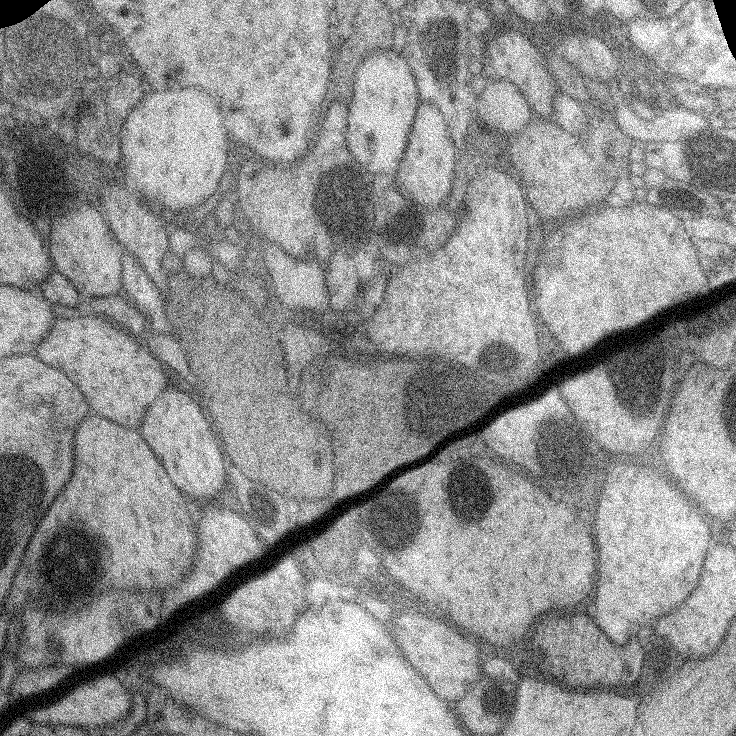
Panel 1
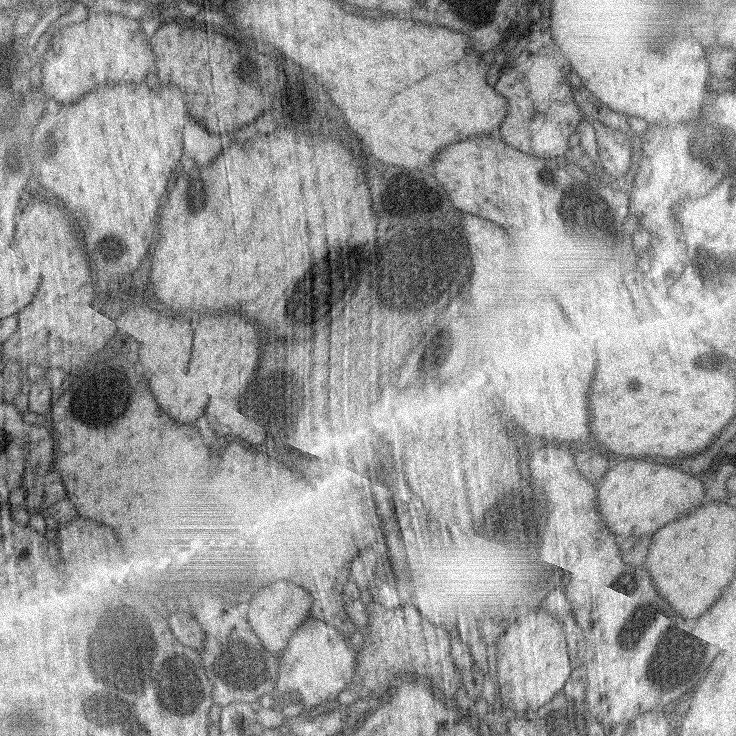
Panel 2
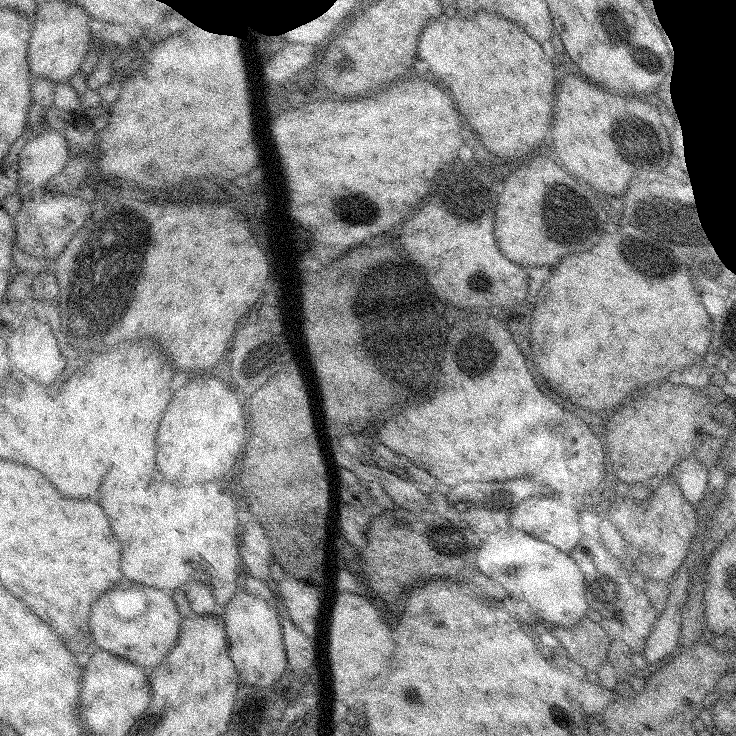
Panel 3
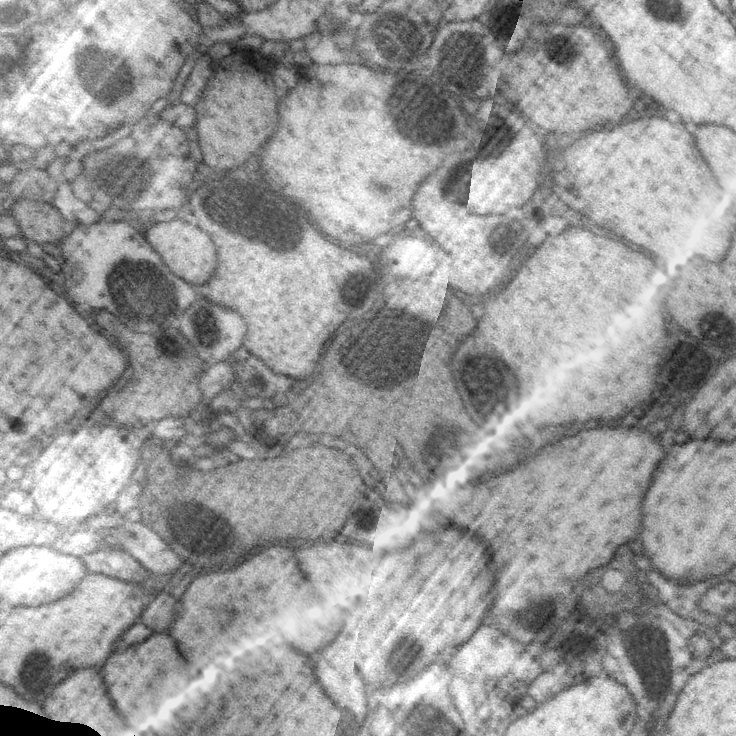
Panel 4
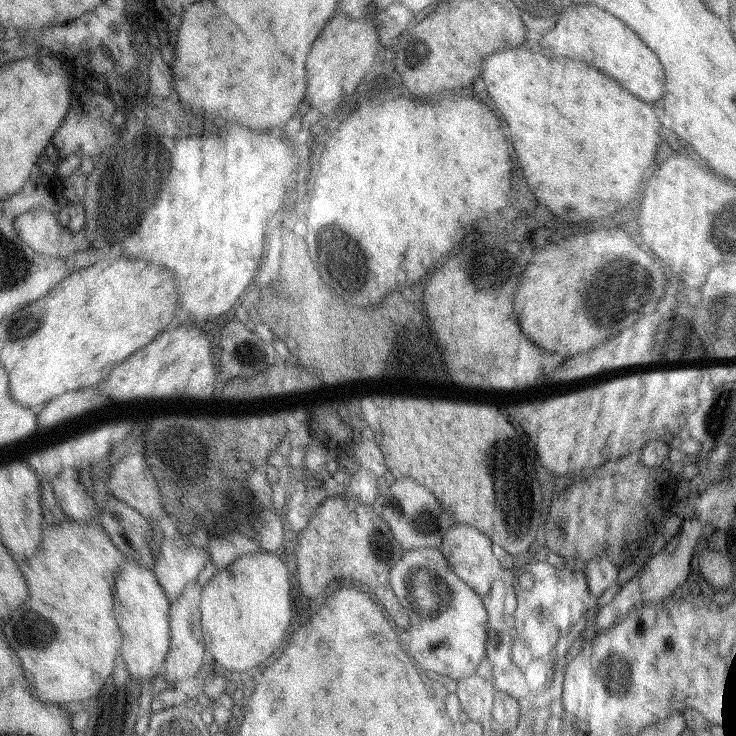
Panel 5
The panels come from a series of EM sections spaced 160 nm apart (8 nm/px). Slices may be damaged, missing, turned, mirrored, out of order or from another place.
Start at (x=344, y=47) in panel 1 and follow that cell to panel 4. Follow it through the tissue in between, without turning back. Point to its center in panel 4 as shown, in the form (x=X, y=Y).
(x=40, y=223)

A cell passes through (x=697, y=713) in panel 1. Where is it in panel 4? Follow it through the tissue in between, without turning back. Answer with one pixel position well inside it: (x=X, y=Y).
(x=682, y=53)

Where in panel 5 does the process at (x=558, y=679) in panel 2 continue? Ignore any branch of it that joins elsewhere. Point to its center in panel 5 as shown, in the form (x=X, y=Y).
(x=243, y=618)

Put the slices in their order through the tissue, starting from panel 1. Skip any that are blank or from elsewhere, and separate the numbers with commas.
1, 3, 5, 4, 2

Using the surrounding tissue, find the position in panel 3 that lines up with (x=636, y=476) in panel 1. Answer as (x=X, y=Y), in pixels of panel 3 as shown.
(x=524, y=133)

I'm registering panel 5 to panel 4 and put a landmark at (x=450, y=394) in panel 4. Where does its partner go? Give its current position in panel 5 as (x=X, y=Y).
(x=335, y=309)

